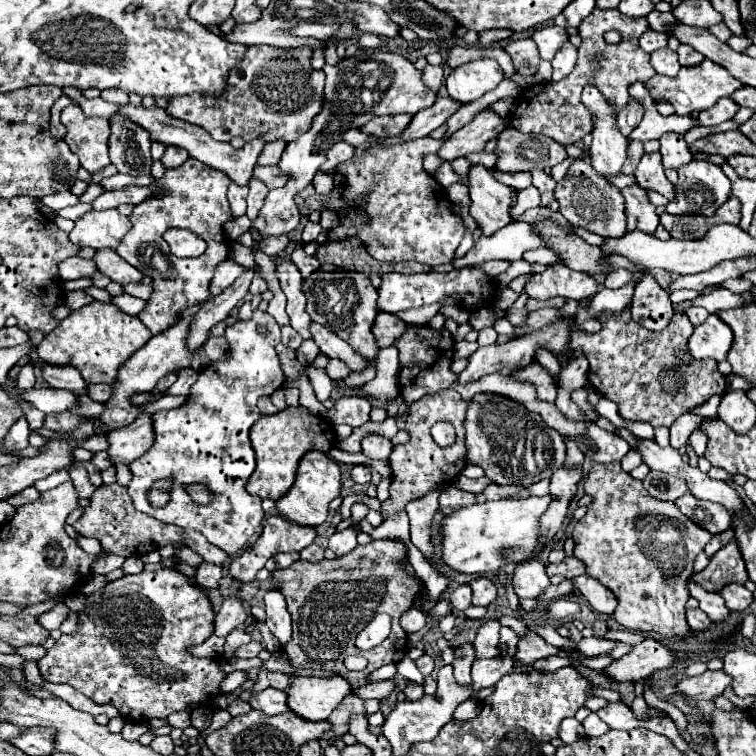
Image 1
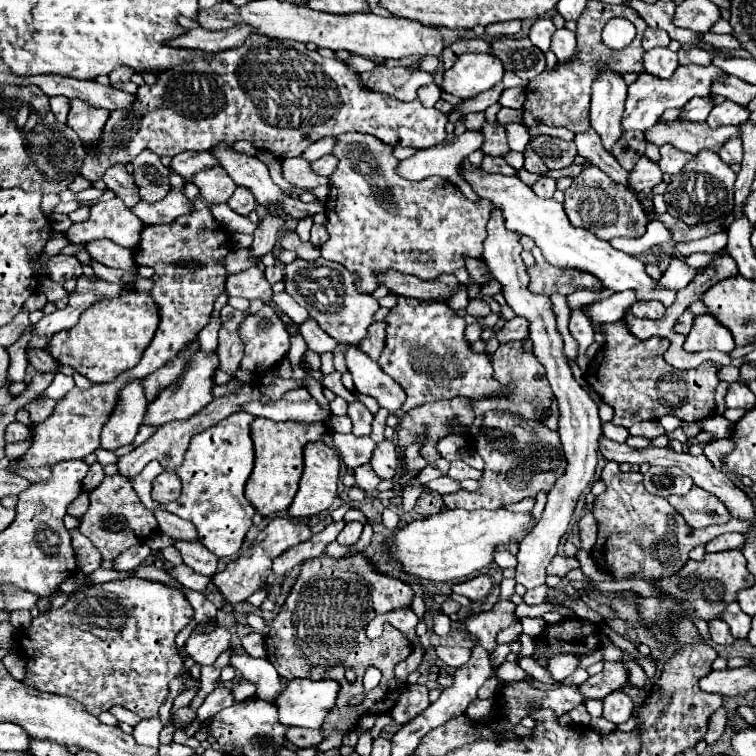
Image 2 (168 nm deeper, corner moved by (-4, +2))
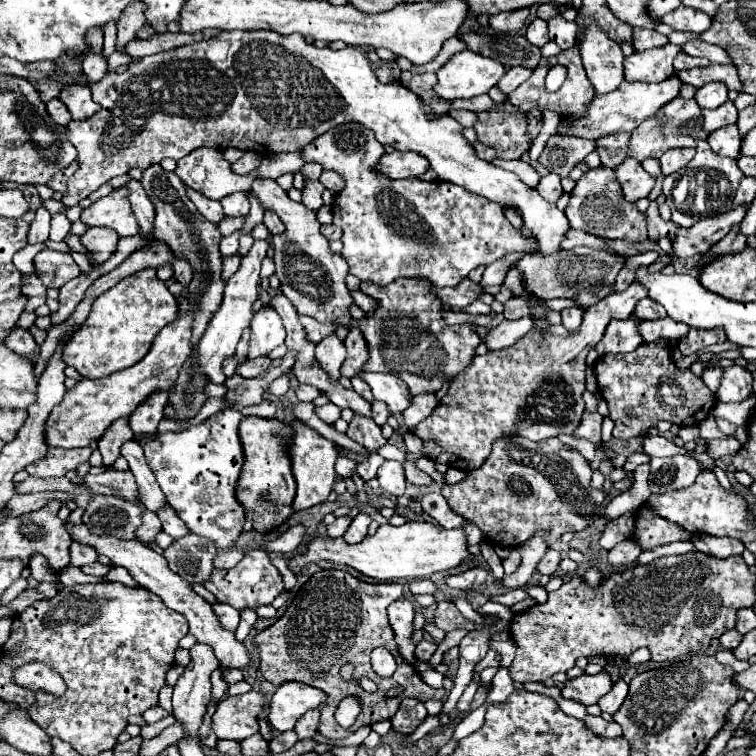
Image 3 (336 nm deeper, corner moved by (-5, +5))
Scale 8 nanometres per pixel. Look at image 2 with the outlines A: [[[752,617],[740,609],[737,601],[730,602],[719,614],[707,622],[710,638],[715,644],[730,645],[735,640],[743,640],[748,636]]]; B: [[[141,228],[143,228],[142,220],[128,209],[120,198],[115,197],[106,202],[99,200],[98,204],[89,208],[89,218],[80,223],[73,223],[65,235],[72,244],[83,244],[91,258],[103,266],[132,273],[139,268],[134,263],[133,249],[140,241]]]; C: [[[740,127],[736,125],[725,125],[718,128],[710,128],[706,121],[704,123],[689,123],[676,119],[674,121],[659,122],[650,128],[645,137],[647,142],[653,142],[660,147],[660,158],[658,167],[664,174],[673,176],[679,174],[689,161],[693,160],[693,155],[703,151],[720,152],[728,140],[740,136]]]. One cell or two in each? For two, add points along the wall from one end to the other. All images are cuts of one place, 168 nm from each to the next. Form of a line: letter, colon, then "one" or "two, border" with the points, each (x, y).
A: two, border (719, 616), (729, 627), (730, 633), (735, 639)
B: two, border (84, 245), (94, 239), (106, 238), (123, 247), (132, 249)
C: two, border (660, 147), (664, 143), (669, 142), (692, 155)

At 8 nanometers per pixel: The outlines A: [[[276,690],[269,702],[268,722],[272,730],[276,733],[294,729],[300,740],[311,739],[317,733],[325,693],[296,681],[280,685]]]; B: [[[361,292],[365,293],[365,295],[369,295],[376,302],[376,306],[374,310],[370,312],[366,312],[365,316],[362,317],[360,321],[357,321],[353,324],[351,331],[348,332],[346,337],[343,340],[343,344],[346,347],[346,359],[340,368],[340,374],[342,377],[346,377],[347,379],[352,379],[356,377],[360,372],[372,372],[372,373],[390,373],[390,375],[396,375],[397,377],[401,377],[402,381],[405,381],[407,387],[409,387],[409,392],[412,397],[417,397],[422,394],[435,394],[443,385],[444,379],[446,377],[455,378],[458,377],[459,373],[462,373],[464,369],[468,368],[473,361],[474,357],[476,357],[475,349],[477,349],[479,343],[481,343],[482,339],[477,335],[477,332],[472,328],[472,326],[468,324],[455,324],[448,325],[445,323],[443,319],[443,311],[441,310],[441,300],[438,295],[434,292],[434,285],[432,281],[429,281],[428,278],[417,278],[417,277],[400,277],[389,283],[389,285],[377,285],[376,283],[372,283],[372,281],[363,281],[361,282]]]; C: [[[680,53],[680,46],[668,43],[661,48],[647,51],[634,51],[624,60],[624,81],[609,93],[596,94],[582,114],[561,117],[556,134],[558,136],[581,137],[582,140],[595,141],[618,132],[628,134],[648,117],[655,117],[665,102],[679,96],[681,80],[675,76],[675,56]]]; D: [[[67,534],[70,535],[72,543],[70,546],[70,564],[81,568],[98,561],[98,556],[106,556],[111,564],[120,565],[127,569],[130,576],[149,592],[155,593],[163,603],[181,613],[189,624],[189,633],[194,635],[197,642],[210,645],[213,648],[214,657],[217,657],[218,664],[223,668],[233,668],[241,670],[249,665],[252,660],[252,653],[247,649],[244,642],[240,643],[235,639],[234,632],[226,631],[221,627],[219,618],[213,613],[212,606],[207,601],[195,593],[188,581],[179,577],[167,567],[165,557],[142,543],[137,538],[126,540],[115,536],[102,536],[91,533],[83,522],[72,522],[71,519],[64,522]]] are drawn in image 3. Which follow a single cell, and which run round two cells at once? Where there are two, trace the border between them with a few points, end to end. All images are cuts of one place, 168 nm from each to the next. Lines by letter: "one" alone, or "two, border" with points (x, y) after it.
A: two, border (319, 710), (311, 708), (306, 711), (296, 721), (294, 728)
B: two, border (353, 324), (360, 331), (368, 351), (368, 358), (361, 368), (362, 371)
C: two, border (674, 74), (658, 82), (624, 81)
D: two, border (72, 541), (75, 540), (91, 547), (98, 555)

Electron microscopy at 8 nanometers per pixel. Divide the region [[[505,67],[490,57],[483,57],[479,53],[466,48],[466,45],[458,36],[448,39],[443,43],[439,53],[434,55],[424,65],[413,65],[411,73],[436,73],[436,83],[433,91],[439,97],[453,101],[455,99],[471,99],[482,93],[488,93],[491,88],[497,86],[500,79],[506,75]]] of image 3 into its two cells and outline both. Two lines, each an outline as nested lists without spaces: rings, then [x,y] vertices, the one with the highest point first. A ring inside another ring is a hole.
[[[458,36],[448,39],[443,43],[439,53],[434,55],[433,59],[429,60],[428,63],[425,63],[424,65],[413,65],[411,73],[436,73],[436,71],[439,71],[439,69],[445,65],[445,62],[449,60],[450,57],[455,55],[457,52],[464,51],[465,49],[465,43],[461,41]]]
[[[469,49],[457,52],[436,71],[433,91],[439,97],[453,101],[471,99],[488,93],[506,75],[505,67],[490,57]]]

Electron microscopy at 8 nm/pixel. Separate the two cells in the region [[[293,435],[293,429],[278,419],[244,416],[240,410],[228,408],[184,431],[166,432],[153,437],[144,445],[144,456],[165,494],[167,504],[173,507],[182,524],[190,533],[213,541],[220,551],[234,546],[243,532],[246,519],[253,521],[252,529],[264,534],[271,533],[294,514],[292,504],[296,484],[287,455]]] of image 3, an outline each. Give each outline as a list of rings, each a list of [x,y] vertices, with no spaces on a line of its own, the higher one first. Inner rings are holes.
[[[223,409],[198,425],[191,425],[184,431],[161,433],[144,445],[145,459],[155,474],[159,488],[165,494],[167,504],[173,507],[190,533],[210,539],[218,551],[234,546],[243,532],[243,523],[246,520],[245,512],[235,497],[235,485],[241,474],[244,459],[238,438],[239,423],[243,417],[244,414],[240,410]]]
[[[244,416],[239,423],[238,438],[243,449],[243,466],[235,485],[235,497],[246,519],[253,521],[257,533],[271,533],[294,514],[292,507],[296,493],[295,478],[287,450],[293,429],[275,418]]]

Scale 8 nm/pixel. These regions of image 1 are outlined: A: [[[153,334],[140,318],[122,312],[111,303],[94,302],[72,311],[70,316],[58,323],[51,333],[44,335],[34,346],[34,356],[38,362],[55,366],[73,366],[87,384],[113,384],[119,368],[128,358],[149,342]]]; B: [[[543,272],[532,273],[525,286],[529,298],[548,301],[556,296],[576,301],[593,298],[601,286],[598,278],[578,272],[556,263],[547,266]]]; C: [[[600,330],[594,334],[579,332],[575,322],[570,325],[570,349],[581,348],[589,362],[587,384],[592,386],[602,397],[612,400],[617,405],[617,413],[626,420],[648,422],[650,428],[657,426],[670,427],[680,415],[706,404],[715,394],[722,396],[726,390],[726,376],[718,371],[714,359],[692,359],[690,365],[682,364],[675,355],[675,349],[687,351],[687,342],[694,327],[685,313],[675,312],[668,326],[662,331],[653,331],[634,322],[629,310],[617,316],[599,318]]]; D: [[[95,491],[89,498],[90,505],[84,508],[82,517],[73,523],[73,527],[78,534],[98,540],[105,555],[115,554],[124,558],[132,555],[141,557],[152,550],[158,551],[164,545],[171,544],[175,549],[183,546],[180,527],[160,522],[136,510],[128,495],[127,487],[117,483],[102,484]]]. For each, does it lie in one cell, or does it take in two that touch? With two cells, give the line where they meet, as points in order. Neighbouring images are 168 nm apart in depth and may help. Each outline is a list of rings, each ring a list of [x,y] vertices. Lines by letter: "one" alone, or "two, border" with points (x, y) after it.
A: one
B: one
C: one
D: one

